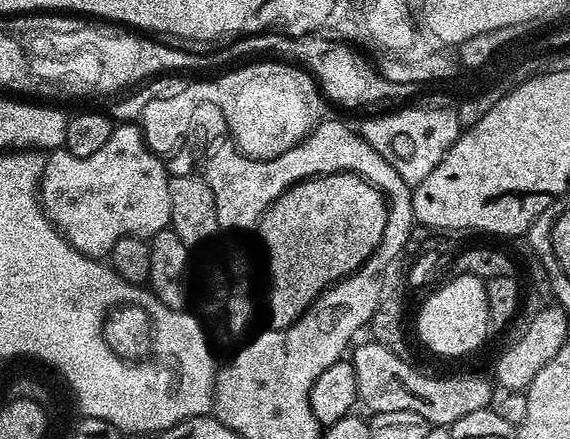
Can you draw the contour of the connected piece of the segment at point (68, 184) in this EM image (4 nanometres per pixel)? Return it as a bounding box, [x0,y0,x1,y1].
[39,122,171,256]

